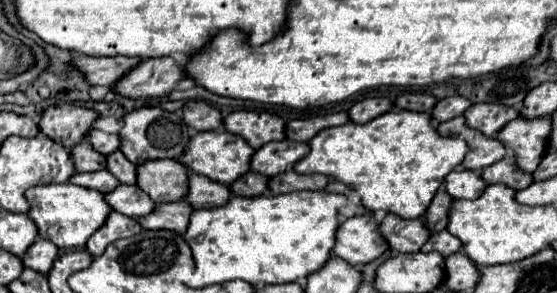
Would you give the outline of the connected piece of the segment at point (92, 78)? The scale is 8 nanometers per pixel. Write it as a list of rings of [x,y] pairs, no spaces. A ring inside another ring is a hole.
[[[75,56],[73,58],[73,64],[85,72],[87,82],[93,86],[113,86],[117,78],[123,78],[139,62],[141,58],[129,58],[129,56],[115,56],[115,58]]]

